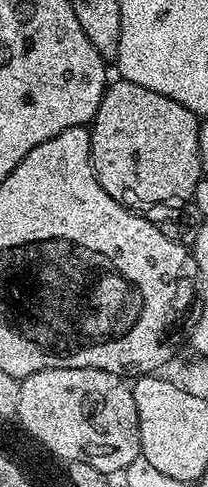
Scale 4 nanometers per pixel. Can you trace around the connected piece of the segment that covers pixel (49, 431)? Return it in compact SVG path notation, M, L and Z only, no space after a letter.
M45 369L36 371L32 375L21 378L20 381L20 403L16 414L17 420L22 420L22 425L47 449L50 453L55 453L58 457L63 457L66 463L79 461L80 463L92 463L92 467L103 471L118 469L124 471L132 462L140 456L140 435L138 434L138 416L136 415L136 399L133 388L129 384L125 385L123 378L116 373L100 371L99 369Z

